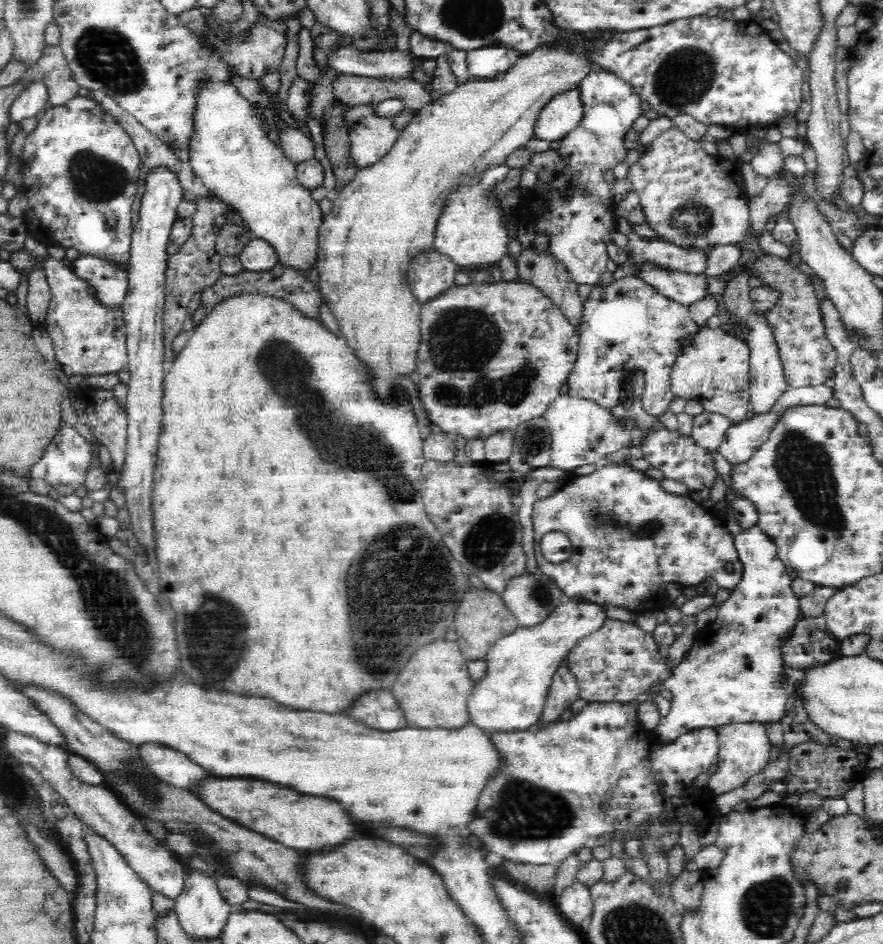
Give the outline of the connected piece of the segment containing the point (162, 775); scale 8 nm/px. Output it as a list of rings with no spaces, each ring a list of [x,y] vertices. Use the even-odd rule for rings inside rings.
[[[140,744],[140,757],[158,780],[195,795],[196,786],[200,786],[209,773],[192,761],[183,752],[178,752],[162,744]]]

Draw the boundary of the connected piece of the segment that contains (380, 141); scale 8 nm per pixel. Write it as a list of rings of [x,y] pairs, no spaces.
[[[374,105],[352,106],[346,112],[346,121],[352,122],[349,132],[349,150],[356,168],[372,167],[386,156],[400,132],[395,132],[391,118],[378,117]]]

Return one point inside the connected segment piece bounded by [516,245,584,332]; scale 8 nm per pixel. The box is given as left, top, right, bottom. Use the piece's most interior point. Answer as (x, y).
(540, 268)

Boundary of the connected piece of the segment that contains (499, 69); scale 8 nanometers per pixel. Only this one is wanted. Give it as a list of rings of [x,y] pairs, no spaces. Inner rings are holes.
[[[485,47],[470,50],[466,63],[474,79],[496,81],[499,76],[504,77],[518,60],[518,53],[508,47]]]

